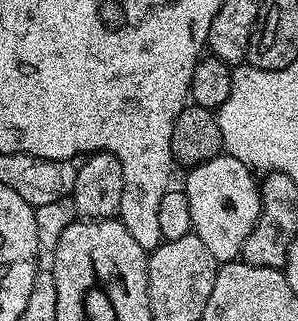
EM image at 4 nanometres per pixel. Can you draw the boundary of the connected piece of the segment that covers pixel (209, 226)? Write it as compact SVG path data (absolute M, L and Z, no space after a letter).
M219 155L208 159L204 163L193 166L186 177L184 190L187 195L188 204L191 207L191 230L212 251L212 255L220 263L233 261L241 254L244 247L244 239L252 235L252 227L256 227L260 207L262 206L262 191L255 174L240 159L229 155Z

